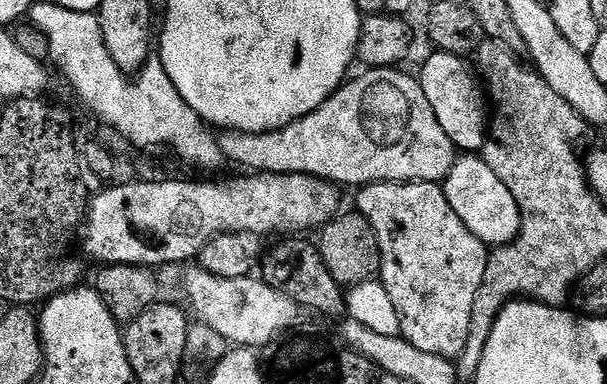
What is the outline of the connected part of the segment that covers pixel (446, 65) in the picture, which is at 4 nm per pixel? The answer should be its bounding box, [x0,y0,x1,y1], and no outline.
[418,52,490,153]

